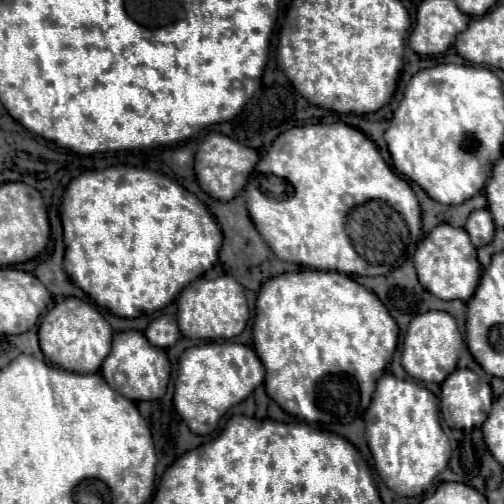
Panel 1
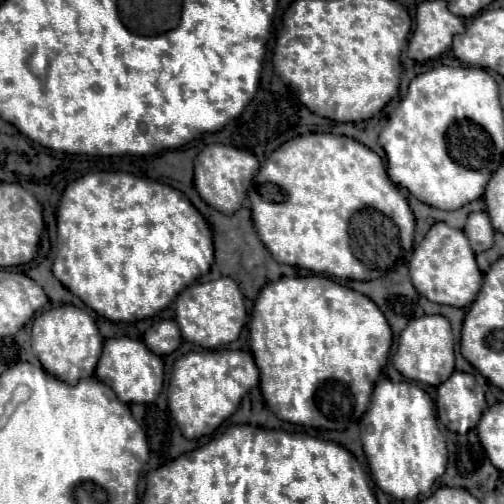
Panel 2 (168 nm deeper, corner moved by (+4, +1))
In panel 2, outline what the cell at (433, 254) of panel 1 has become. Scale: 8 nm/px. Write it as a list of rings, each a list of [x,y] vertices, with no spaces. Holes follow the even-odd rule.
[[[445,222],[433,224],[431,230],[425,234],[423,242],[413,250],[409,262],[409,276],[421,296],[431,302],[455,308],[467,308],[475,300],[483,280],[483,274],[475,262],[475,254],[469,248],[467,236],[463,234],[463,230],[455,230]]]

